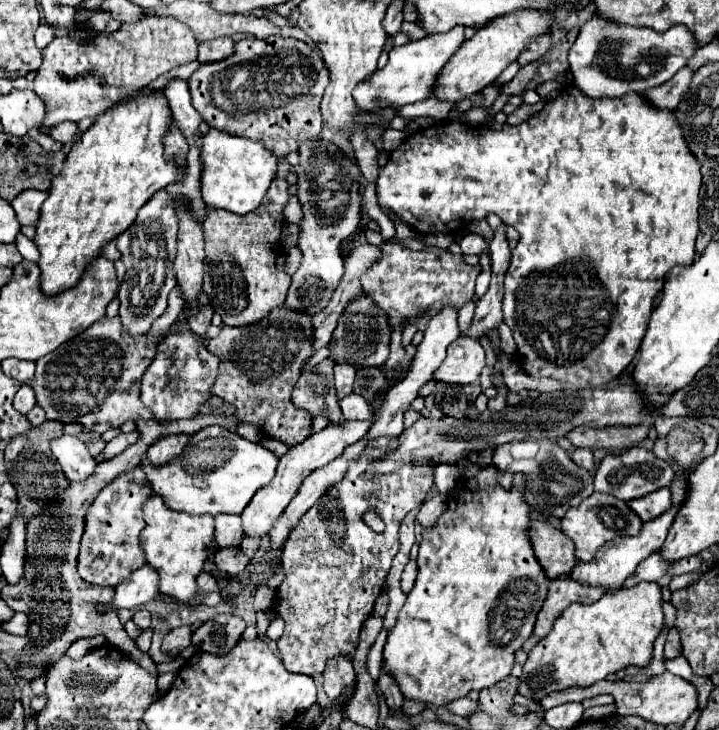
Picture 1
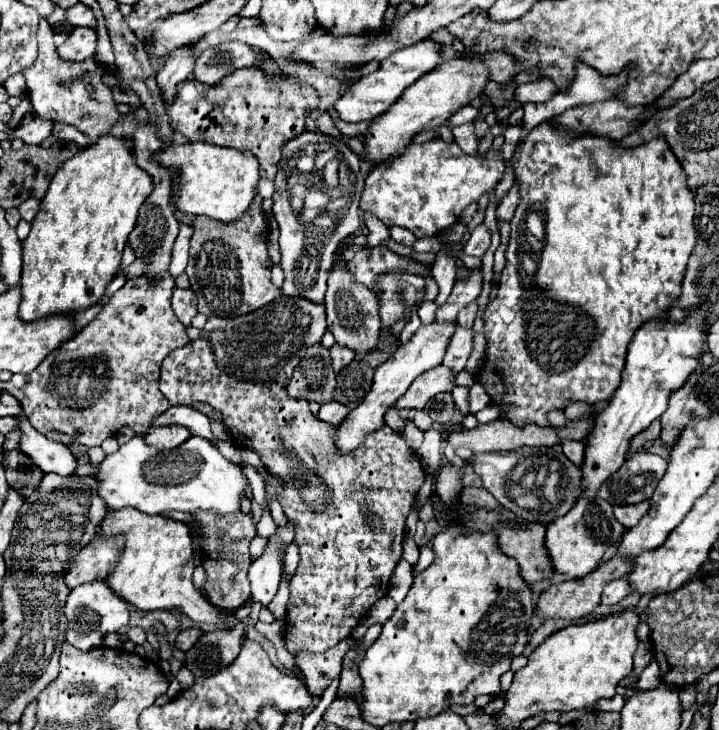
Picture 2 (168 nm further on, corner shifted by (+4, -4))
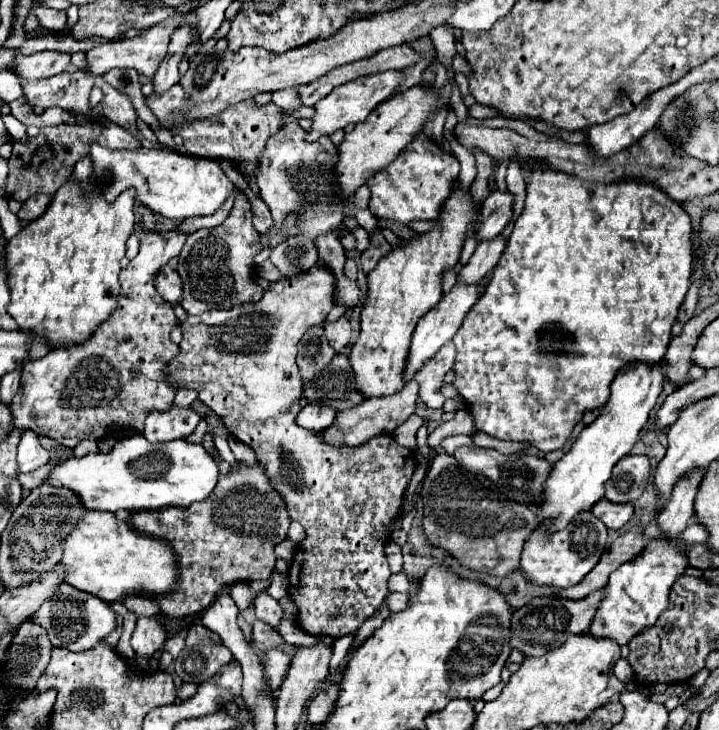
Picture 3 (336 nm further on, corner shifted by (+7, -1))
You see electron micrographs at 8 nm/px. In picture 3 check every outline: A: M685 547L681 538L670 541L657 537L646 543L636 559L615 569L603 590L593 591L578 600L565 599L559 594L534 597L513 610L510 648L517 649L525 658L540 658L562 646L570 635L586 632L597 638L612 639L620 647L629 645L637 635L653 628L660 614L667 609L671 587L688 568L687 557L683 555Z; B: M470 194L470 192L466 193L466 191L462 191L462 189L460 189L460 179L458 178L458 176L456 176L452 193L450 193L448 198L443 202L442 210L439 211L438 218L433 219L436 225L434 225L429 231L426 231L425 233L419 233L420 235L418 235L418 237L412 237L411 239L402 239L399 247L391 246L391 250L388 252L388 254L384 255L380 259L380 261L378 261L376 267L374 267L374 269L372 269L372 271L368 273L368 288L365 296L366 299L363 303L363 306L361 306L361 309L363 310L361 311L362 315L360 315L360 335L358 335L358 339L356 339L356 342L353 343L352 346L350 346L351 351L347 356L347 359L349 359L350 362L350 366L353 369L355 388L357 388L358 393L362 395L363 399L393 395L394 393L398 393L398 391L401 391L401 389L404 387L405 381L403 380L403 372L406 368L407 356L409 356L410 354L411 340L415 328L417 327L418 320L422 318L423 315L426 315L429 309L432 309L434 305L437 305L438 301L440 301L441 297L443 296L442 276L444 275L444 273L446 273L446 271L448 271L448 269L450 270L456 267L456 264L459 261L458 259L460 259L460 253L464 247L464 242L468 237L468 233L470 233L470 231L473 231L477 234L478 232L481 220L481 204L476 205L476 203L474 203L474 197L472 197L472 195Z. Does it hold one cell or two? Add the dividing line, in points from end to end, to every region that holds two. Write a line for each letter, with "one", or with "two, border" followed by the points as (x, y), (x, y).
A: two, border (603, 590), (600, 602), (589, 622), (587, 631)
B: one

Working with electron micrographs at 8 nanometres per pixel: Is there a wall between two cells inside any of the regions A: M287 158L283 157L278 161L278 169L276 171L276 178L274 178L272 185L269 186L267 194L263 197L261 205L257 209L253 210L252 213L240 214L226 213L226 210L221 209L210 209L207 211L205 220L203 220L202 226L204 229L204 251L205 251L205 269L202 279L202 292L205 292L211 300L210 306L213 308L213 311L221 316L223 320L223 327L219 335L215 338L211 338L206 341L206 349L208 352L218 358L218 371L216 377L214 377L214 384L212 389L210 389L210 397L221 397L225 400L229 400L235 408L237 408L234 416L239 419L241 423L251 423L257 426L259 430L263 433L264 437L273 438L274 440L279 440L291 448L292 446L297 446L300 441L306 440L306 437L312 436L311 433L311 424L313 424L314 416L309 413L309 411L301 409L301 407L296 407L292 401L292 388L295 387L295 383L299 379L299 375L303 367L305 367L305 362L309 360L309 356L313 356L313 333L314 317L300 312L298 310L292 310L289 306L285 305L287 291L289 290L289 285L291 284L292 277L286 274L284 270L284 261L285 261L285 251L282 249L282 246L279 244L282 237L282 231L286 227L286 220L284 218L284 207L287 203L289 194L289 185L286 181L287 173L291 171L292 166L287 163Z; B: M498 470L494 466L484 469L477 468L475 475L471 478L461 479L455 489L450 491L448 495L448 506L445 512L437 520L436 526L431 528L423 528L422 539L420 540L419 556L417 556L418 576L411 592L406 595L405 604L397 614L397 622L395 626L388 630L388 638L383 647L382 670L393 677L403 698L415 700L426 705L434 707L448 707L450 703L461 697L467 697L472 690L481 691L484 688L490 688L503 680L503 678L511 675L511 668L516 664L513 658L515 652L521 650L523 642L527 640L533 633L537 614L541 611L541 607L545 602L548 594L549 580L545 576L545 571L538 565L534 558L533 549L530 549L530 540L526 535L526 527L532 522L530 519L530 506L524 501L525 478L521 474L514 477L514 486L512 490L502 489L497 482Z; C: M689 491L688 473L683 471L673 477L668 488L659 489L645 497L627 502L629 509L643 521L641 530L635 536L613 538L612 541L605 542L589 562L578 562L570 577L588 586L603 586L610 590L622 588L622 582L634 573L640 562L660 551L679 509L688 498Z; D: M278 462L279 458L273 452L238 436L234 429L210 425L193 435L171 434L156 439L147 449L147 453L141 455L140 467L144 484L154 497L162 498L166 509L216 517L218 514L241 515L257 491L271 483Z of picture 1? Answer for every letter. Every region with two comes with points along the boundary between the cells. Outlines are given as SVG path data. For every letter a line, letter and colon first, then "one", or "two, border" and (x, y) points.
A: two, border (284, 305), (277, 305), (264, 317), (246, 325), (223, 325)
B: one
C: two, border (666, 488), (671, 495), (670, 506), (653, 519), (643, 522)
D: two, border (190, 435), (184, 448), (168, 461), (151, 462), (146, 457), (146, 454)

